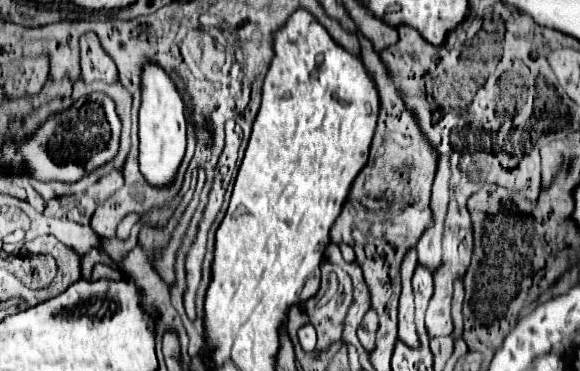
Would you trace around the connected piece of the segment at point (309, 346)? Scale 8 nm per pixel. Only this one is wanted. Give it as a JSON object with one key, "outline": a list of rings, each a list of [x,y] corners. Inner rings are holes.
{"outline":[[[303,325],[303,327],[299,329],[299,341],[301,341],[303,351],[305,351],[305,353],[311,353],[311,351],[315,349],[315,341],[317,341],[317,337],[315,337],[315,327],[313,327],[313,325]]]}

